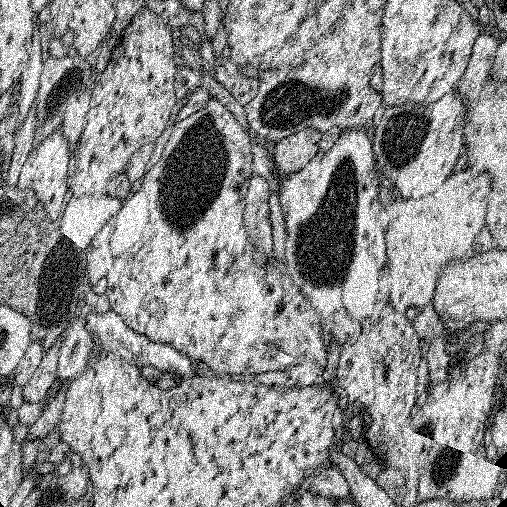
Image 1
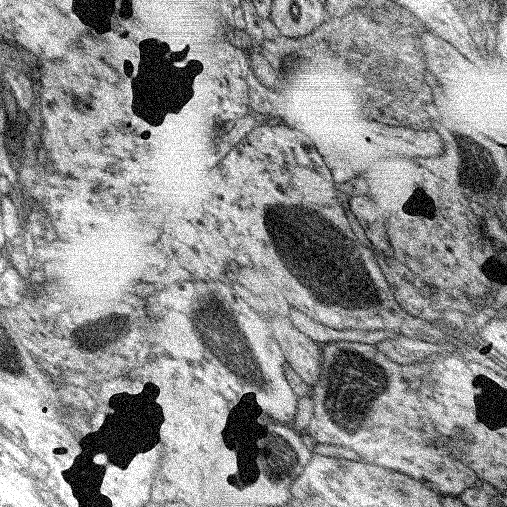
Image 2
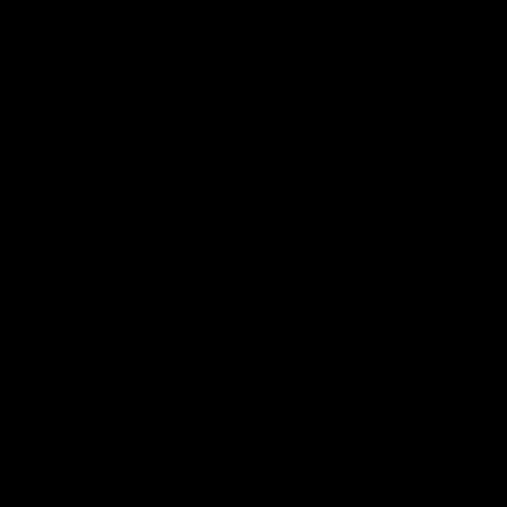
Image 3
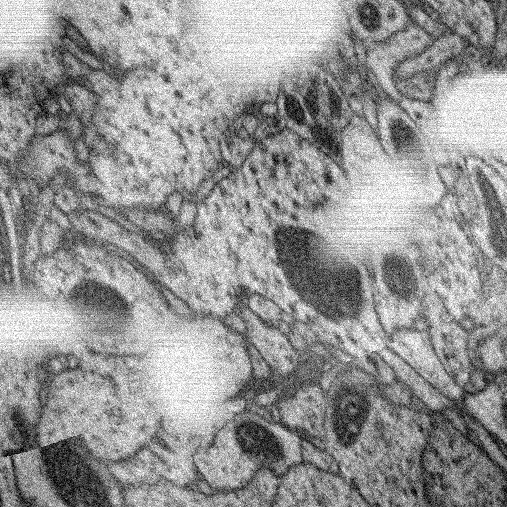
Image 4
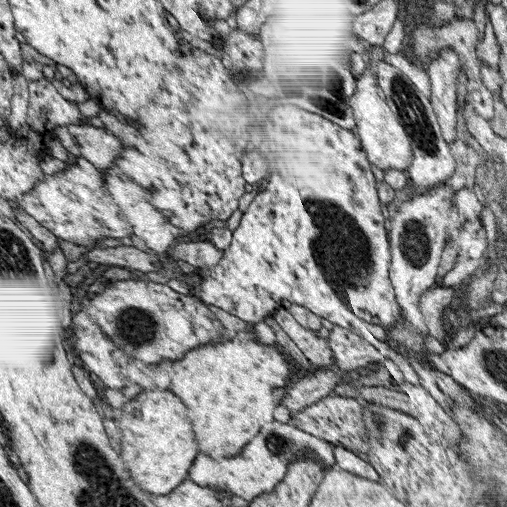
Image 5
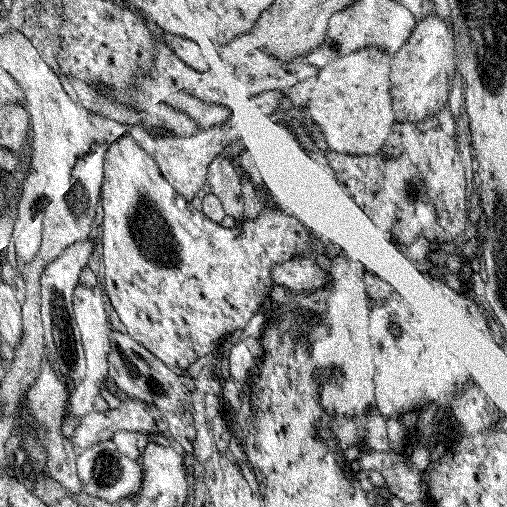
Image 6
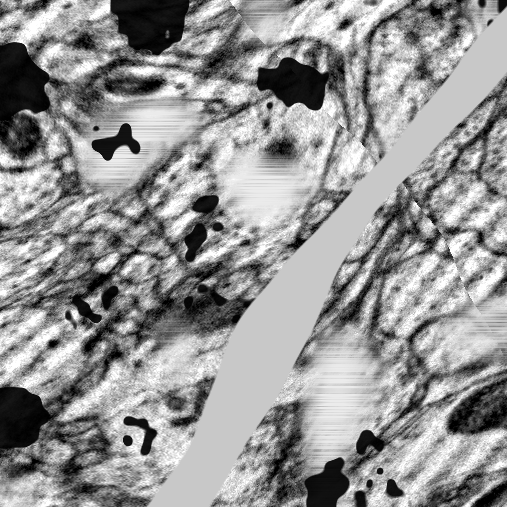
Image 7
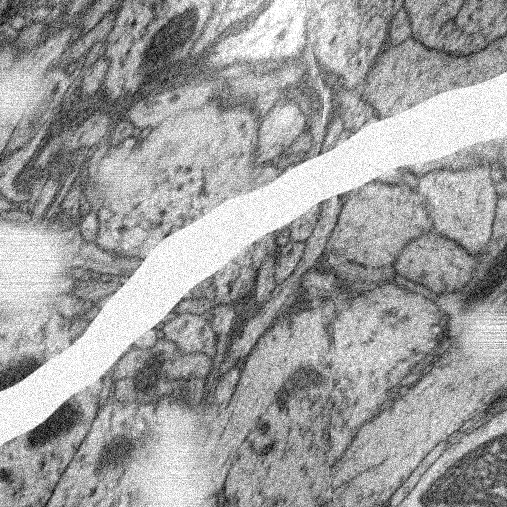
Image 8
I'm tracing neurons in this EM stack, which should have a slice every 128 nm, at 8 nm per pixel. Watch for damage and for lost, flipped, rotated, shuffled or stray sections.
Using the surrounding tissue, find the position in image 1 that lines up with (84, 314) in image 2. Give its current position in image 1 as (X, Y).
(362, 371)

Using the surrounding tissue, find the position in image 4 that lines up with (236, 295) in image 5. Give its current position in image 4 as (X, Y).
(211, 292)

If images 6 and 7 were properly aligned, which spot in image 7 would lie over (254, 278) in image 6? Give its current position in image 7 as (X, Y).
(227, 273)

